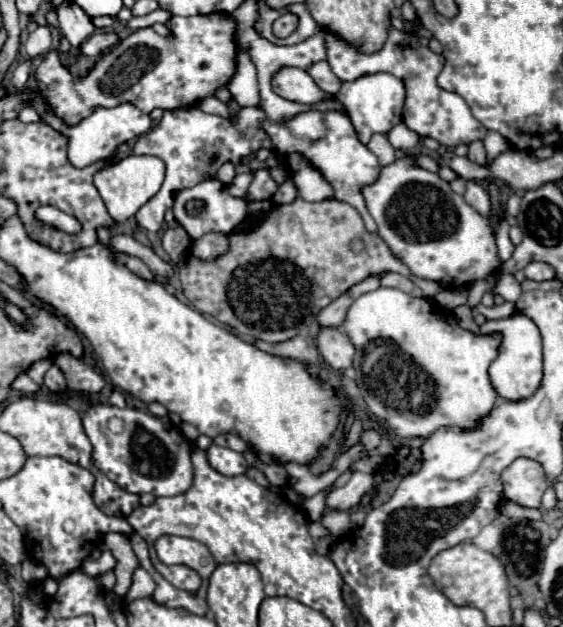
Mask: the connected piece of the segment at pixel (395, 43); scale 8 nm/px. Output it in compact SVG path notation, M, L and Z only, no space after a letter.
M390 28L384 48L376 54L354 52L354 48L350 48L348 44L342 44L342 40L338 40L338 36L326 34L326 40L328 40L328 62L334 70L334 74L342 82L356 80L362 74L374 74L374 72L390 72L396 78L404 80L404 84L406 84L404 122L410 130L414 130L422 138L430 136L446 148L456 148L460 144L484 140L488 130L472 116L468 104L458 94L446 92L446 90L438 88L438 84L436 84L436 76L442 72L444 56L434 54L426 46L420 46L412 32L400 32L396 28Z

